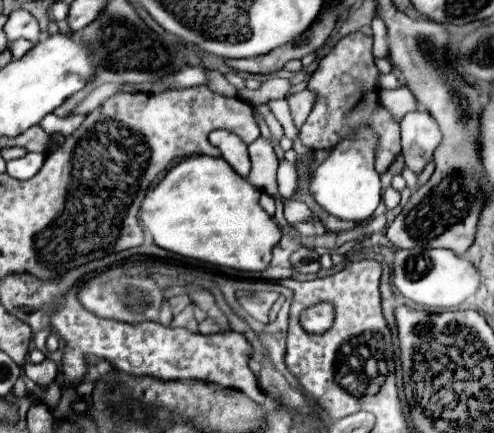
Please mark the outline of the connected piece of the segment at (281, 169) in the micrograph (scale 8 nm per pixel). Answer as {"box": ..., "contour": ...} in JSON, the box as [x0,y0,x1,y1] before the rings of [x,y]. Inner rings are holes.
{"box":[277,159,298,198],"contour":[[[285,159],[279,160],[277,182],[279,194],[283,198],[291,198],[298,185],[296,166]]]}

